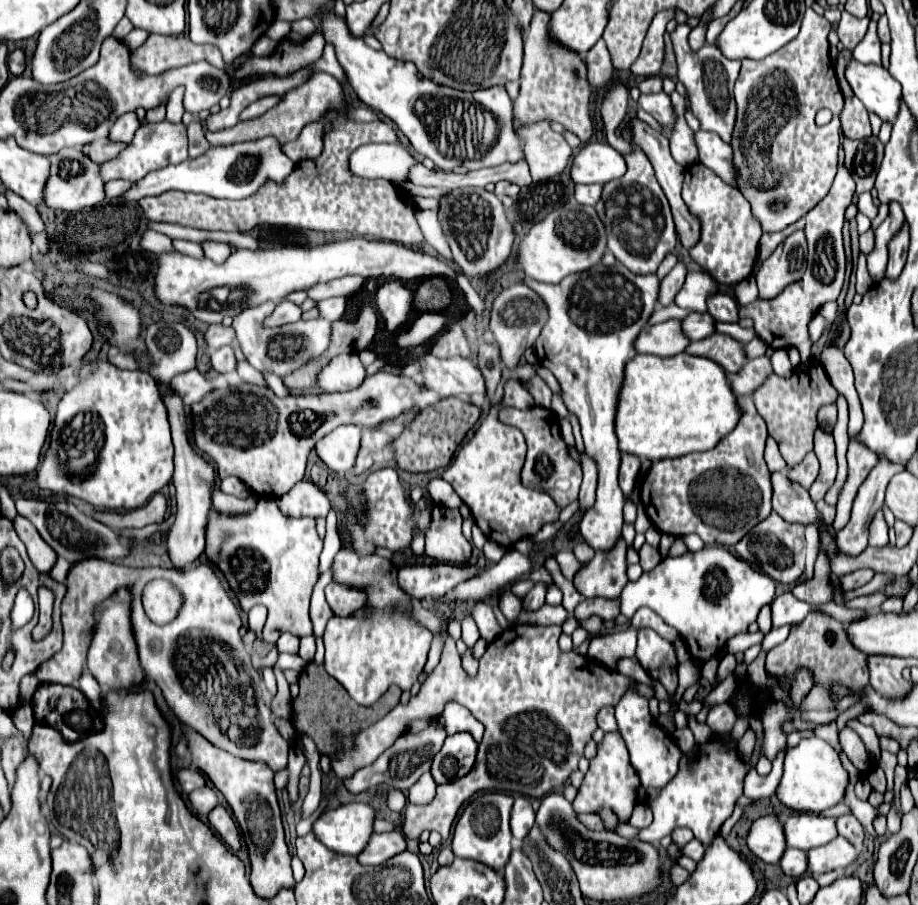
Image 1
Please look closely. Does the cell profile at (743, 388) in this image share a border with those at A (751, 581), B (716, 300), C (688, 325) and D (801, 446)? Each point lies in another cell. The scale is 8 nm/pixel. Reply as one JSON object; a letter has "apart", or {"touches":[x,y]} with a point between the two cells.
{"A":"apart","B":"apart","C":"apart","D":{"touches":[760,384]}}

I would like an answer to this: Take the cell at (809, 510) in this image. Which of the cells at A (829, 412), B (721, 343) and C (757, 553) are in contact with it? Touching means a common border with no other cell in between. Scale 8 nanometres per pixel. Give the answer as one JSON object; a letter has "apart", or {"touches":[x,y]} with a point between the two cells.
{"A":"apart","B":"apart","C":{"touches":[786,519]}}

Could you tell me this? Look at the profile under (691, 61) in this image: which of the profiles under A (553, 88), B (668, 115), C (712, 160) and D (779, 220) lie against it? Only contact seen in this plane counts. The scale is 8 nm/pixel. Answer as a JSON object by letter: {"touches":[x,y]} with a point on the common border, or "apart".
{"A":"apart","B":"apart","C":{"touches":[716,134]},"D":{"touches":[735,101]}}

